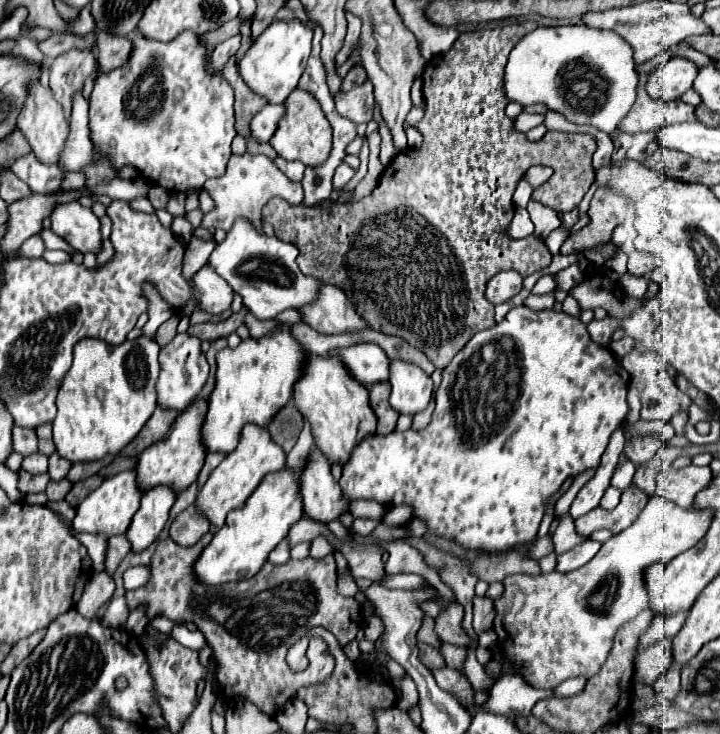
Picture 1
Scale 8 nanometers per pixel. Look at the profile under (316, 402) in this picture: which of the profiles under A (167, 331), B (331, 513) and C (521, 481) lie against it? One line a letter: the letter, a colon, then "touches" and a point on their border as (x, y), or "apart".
A: apart
B: touches (324, 455)
C: touches (357, 445)

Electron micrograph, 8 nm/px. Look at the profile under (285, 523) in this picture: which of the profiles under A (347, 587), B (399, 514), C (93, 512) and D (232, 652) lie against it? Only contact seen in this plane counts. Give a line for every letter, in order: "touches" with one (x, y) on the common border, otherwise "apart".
A: apart
B: apart
C: apart
D: touches (221, 583)

